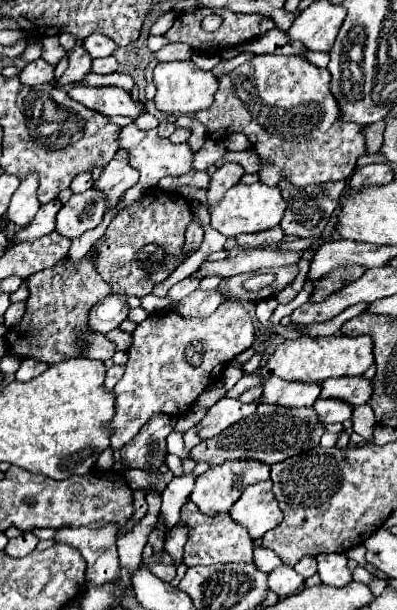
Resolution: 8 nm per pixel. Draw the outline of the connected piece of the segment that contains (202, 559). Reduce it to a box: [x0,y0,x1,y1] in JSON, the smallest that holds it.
[182,501,254,565]

